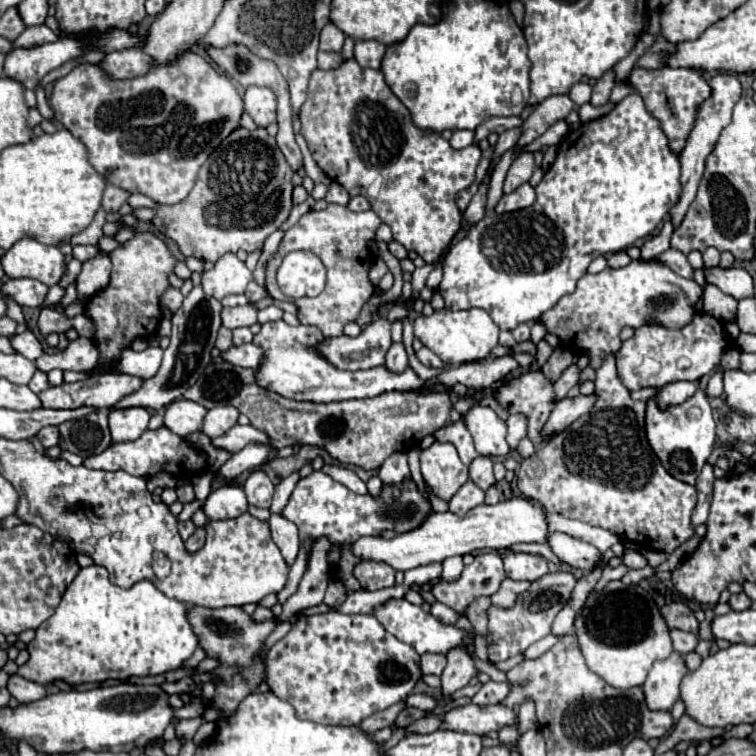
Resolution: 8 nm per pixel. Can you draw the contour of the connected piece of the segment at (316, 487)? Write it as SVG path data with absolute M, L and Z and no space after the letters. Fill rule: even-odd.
M318 471L308 475L306 479L300 479L288 505L284 507L282 515L290 519L292 523L298 525L300 539L304 537L320 537L326 535L332 543L342 543L342 559L336 569L336 577L342 579L348 591L360 589L358 581L352 577L352 569L358 563L358 559L352 555L350 545L360 539L362 535L378 535L386 529L394 529L396 533L406 533L416 529L432 511L430 503L418 493L416 485L412 479L406 479L400 485L394 487L384 487L380 497L370 497L370 495L356 495L348 491L344 485L336 483L330 475Z

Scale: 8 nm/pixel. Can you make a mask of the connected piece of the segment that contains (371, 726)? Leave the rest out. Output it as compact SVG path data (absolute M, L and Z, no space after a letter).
M396 703L396 705L392 705L390 709L384 709L384 711L378 711L378 713L370 715L370 717L366 717L366 721L362 721L358 727L360 727L360 729L366 729L366 733L374 733L374 731L378 731L378 729L384 729L384 727L388 727L388 725L394 723L396 715L398 715L402 709L404 709L404 703Z

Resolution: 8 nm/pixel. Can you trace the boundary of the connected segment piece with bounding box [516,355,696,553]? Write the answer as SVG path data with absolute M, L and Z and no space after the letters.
M614 355L606 357L602 367L596 369L596 405L578 421L568 425L556 437L542 445L532 457L522 459L516 479L524 497L538 501L548 513L560 513L568 519L578 519L616 533L624 541L642 545L644 551L672 553L678 545L694 535L690 525L692 509L696 505L696 489L674 479L650 449L644 435L644 401L634 401L630 391L616 377Z

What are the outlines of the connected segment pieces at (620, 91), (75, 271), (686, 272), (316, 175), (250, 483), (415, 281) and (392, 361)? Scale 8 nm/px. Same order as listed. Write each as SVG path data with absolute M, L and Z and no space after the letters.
M617 82L615 87L612 89L610 101L612 103L619 103L622 99L624 99L624 97L630 93L634 93L635 91L635 88L631 84Z
M73 258L68 264L67 264L67 275L65 275L59 285L61 287L66 288L70 283L75 282L77 279L80 271L81 271L82 263Z
M668 249L668 251L664 251L662 255L658 255L656 257L660 263L664 263L664 265L668 265L674 273L680 273L682 277L692 277L692 269L690 269L690 263L684 259L684 255L682 253L678 253L676 249Z
M297 133L295 135L295 139L303 155L304 168L307 176L309 176L314 181L315 184L323 183L325 185L329 185L332 182L332 180L322 171L322 169L320 169L320 167L312 158L312 154L308 149L304 137Z
M256 471L244 483L244 492L250 505L267 508L271 506L275 486L266 473Z
M440 259L438 261L434 261L434 263L426 263L424 267L420 267L420 269L416 269L414 273L412 273L412 289L414 289L414 299L418 297L418 293L420 293L420 289L426 285L426 277L430 275L430 271L434 271L436 269L436 265L440 263Z
M392 343L388 355L386 355L386 367L394 373L400 373L402 369L408 367L408 355L404 343Z

